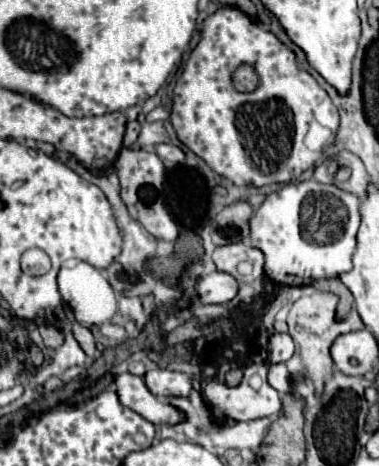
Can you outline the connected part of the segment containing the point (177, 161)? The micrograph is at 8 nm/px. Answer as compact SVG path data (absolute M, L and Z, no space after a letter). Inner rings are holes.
M165 145L159 147L157 155L161 157L161 161L165 163L168 170L175 168L177 165L183 164L185 161L185 153L177 146Z

